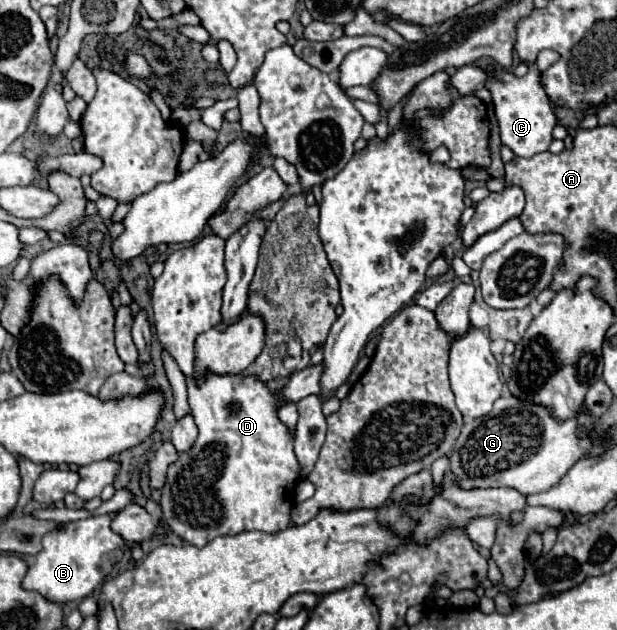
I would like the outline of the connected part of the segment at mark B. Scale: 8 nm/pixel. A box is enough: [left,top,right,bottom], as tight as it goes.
[23,512,125,604]

